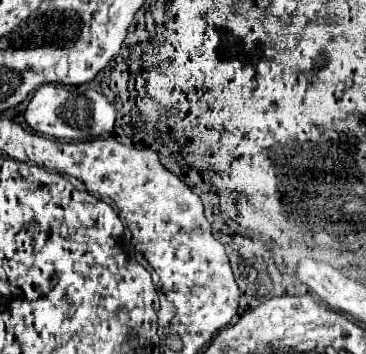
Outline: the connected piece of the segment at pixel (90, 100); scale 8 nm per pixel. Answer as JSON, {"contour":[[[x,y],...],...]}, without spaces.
{"contour":[[[42,85],[30,99],[24,119],[36,133],[42,133],[60,141],[92,141],[104,133],[112,133],[116,111],[106,101],[106,97],[96,91],[78,93],[62,85]]]}

